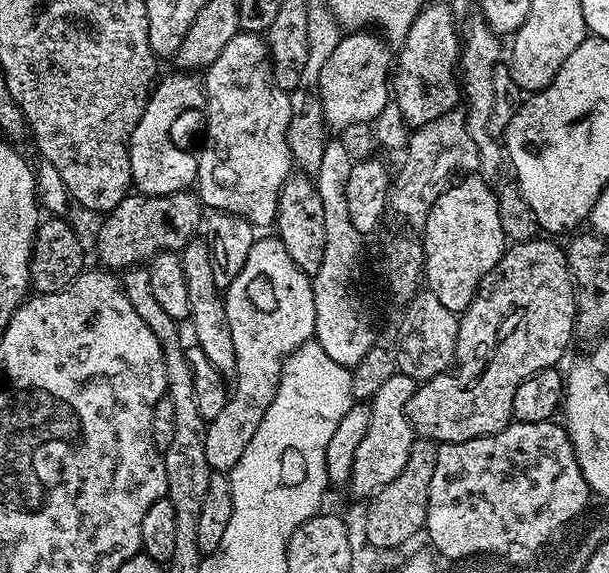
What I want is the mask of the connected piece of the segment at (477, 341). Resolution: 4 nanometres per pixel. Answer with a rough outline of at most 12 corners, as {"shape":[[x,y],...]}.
{"shape":[[510,243],[459,316],[455,367],[405,407],[438,445],[503,430],[575,340],[564,247]]}

